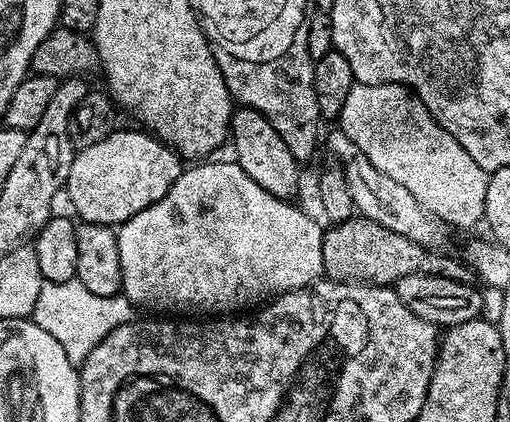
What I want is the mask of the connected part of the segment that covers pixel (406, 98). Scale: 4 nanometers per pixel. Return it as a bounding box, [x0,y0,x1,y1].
[340,82,488,227]

